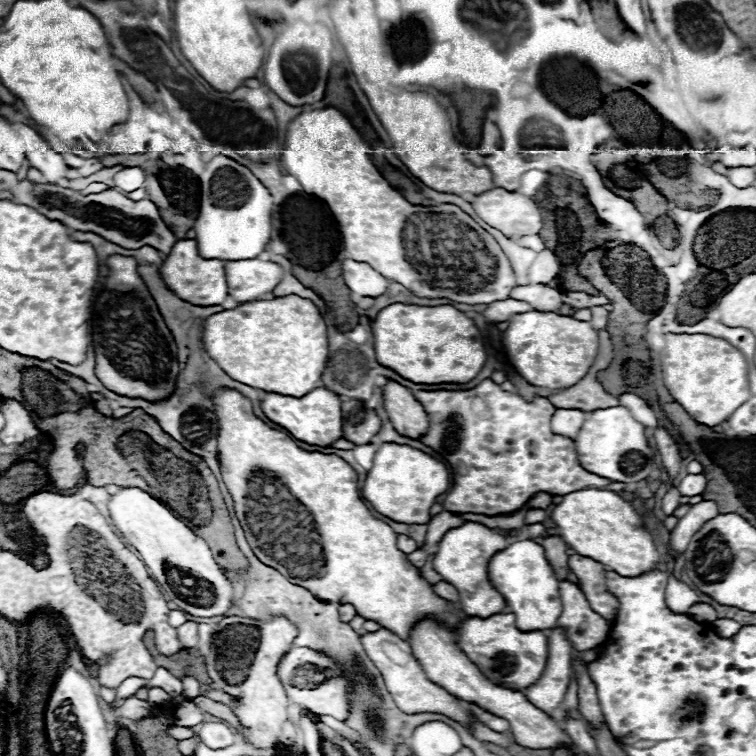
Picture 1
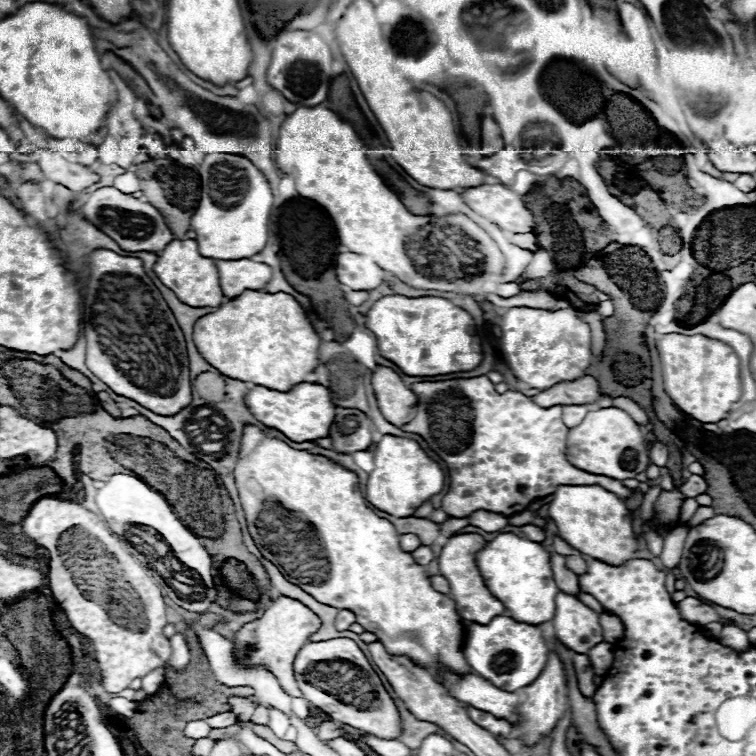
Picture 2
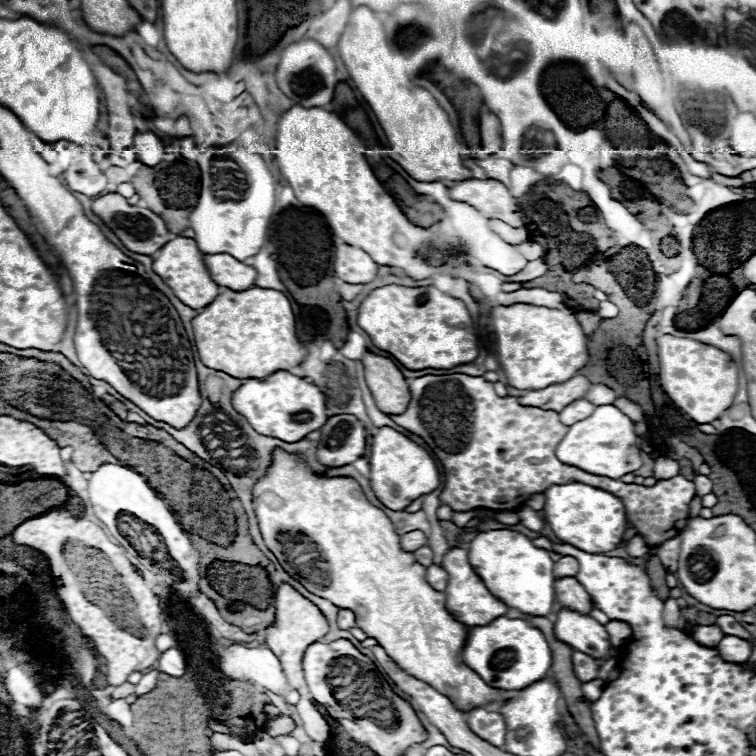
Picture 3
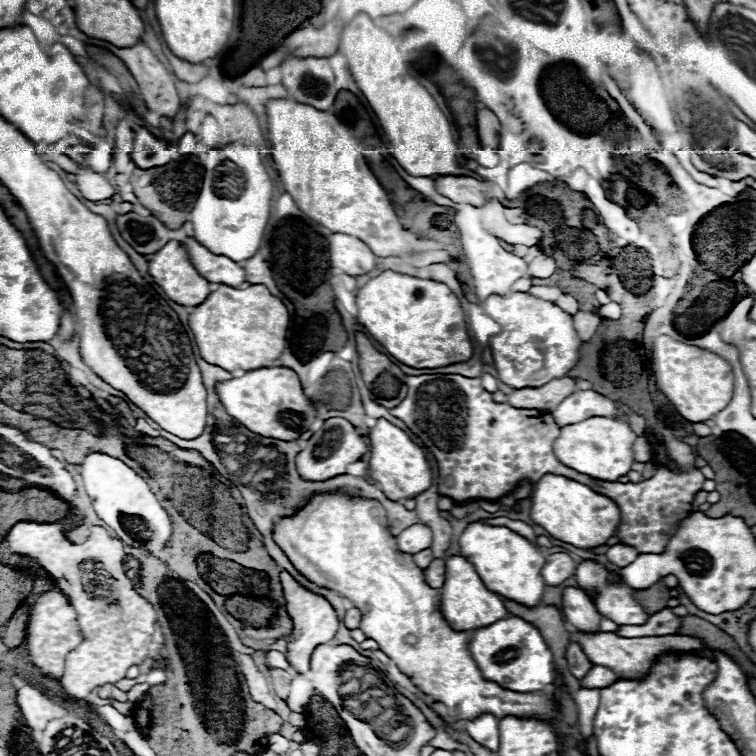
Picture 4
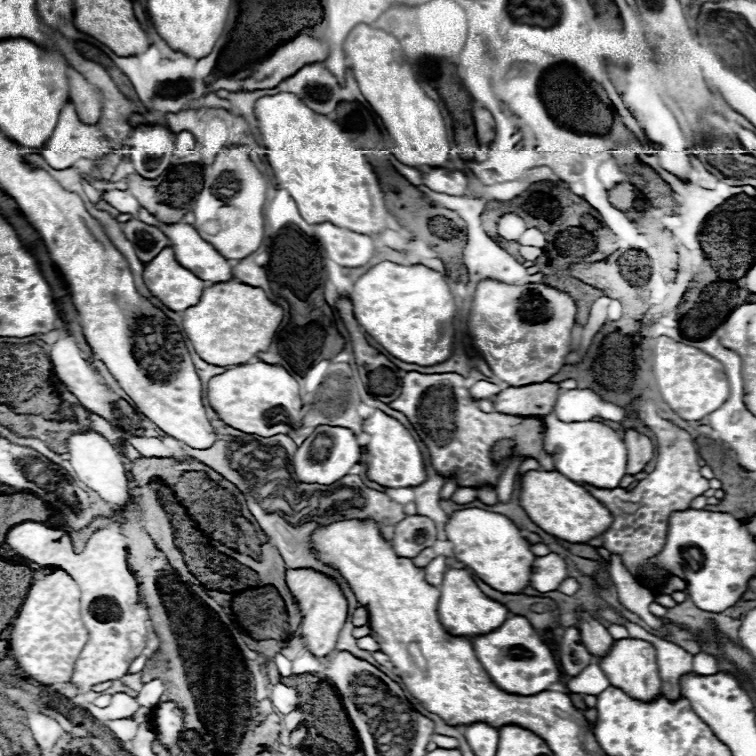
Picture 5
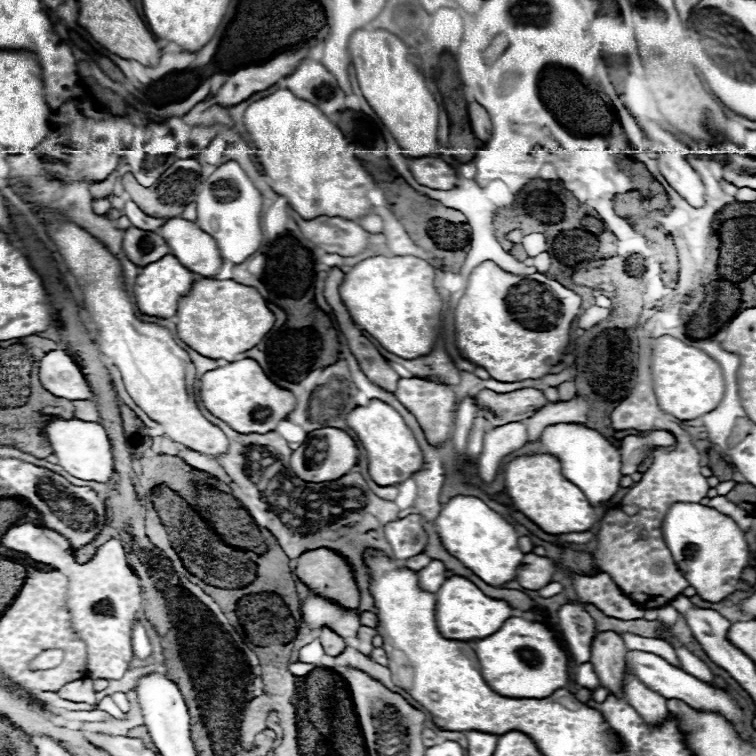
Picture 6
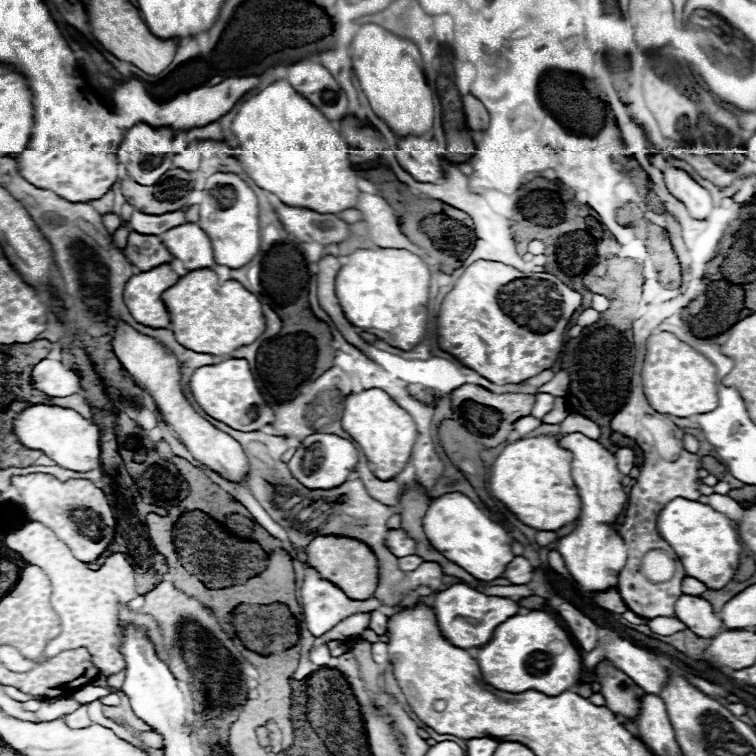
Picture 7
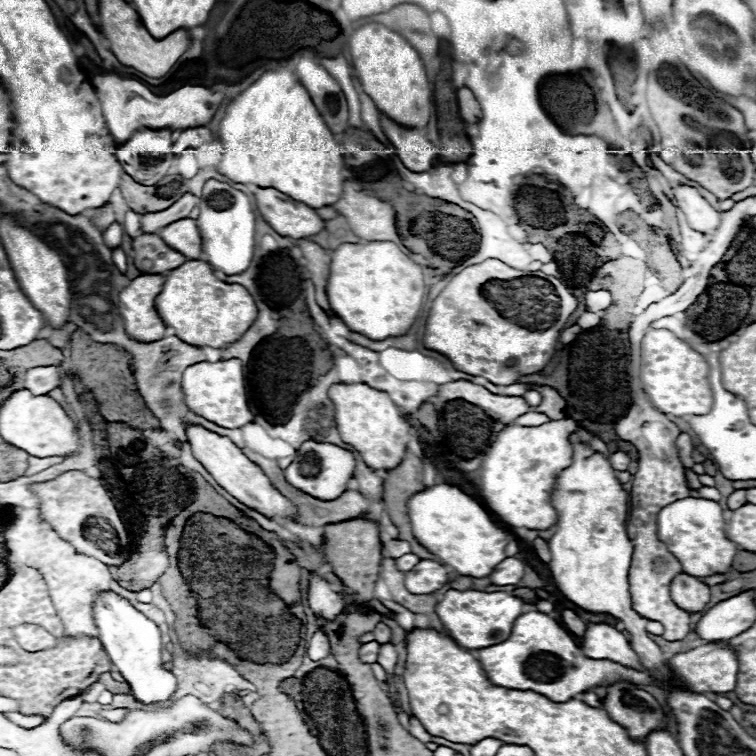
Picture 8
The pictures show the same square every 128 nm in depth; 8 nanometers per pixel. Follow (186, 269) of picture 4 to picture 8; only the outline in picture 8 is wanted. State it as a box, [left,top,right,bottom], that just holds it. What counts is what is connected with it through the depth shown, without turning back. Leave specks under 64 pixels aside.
[118,274,166,342]

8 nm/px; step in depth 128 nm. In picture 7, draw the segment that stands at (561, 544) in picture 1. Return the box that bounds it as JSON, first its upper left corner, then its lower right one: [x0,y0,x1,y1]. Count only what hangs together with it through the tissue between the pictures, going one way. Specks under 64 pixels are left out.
[596,660,642,718]

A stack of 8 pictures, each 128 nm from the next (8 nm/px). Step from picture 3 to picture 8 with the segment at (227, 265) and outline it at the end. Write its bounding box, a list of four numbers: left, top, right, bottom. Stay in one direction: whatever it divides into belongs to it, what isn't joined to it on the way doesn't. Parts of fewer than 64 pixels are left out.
[158,218,202,260]

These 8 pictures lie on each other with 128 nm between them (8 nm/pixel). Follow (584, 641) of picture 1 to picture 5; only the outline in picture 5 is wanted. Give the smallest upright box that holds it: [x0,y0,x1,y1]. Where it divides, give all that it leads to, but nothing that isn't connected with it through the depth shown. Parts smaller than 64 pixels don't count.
[596,638,662,700]

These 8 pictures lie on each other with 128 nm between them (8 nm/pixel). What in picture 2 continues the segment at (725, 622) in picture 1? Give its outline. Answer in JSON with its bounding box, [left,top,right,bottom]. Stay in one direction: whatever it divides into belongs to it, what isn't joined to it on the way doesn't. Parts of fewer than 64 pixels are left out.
[718,624,750,650]

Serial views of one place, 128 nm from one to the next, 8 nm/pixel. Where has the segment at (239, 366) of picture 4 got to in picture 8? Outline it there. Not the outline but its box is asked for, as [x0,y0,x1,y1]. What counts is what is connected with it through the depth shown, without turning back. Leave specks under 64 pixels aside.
[156,260,258,348]

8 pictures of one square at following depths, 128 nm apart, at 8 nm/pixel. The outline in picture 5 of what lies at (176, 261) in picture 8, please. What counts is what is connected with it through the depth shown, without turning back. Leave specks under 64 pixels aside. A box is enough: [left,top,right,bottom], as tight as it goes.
[122,218,170,262]

